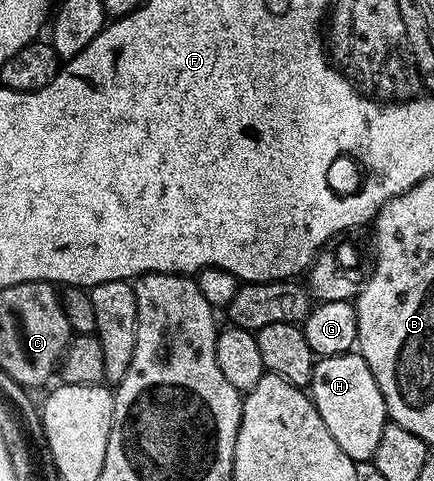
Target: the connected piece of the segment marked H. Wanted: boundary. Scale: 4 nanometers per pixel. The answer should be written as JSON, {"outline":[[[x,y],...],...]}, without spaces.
{"outline":[[[358,353],[347,355],[321,355],[317,358],[312,370],[310,398],[318,409],[318,417],[326,421],[326,429],[330,429],[330,437],[338,441],[338,449],[346,453],[358,465],[367,464],[378,449],[378,441],[382,441],[382,429],[390,422],[386,401],[382,397],[382,389],[378,389],[378,381],[374,381],[374,373],[370,373],[370,365]]]}

